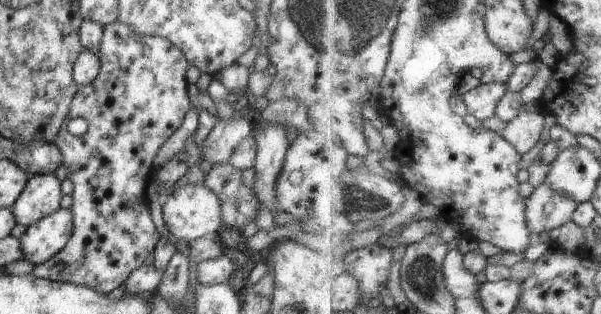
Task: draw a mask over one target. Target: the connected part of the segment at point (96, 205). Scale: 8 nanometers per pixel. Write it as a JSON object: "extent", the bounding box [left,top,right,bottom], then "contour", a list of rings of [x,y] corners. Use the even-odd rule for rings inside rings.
{"extent":[29,21,191,294],"contour":[[[114,21],[103,27],[97,54],[101,60],[101,68],[98,70],[96,77],[92,78],[92,81],[77,87],[76,93],[72,96],[68,113],[61,121],[58,133],[56,133],[52,141],[59,149],[61,164],[68,170],[67,178],[70,179],[73,185],[73,190],[71,192],[72,202],[69,208],[73,223],[71,236],[60,251],[57,251],[52,257],[49,257],[44,261],[44,263],[39,263],[33,266],[29,274],[33,278],[47,279],[57,282],[70,282],[89,287],[101,294],[107,294],[112,291],[112,289],[116,289],[116,287],[122,284],[133,269],[140,267],[144,263],[144,257],[154,249],[154,246],[160,237],[158,231],[156,231],[152,224],[150,210],[148,210],[148,200],[146,199],[147,195],[145,194],[146,185],[148,184],[147,182],[151,180],[150,173],[151,168],[153,167],[152,158],[156,155],[156,151],[160,149],[160,145],[162,145],[162,143],[164,143],[164,141],[178,129],[184,114],[188,111],[191,105],[186,91],[188,83],[184,76],[188,62],[180,49],[175,45],[172,45],[171,41],[168,41],[165,37],[139,34],[133,32],[124,22]],[[74,117],[80,117],[80,119],[84,119],[88,124],[86,133],[80,135],[80,137],[72,136],[66,131],[68,121],[74,119]]]}

